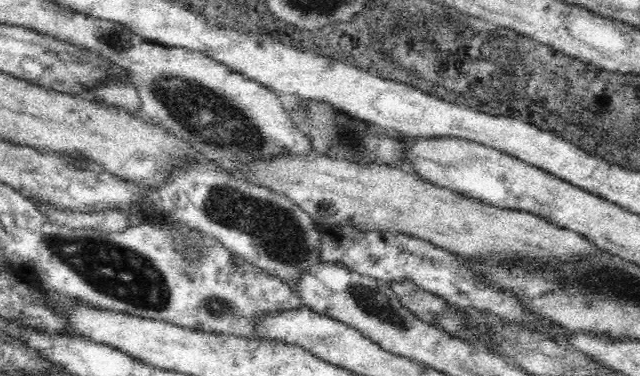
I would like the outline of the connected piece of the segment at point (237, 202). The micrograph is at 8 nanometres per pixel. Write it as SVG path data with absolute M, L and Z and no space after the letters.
M201 154L191 156L188 160L183 160L182 164L173 166L160 184L142 187L140 200L129 206L127 212L132 226L160 221L173 224L178 221L215 236L233 253L259 266L270 275L279 277L285 283L296 282L307 267L320 260L319 244L316 241L321 231L320 225L315 223L301 206L283 194L229 174Z

